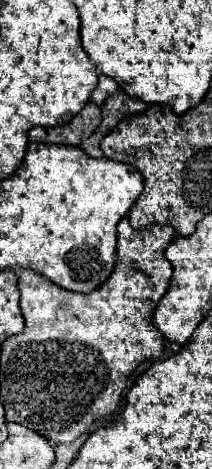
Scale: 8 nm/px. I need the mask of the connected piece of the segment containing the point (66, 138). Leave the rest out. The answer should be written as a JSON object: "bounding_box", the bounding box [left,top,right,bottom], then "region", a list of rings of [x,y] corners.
{"bounding_box":[28,102,100,146],"region":[[[88,102],[68,124],[56,128],[32,128],[28,138],[30,142],[50,142],[50,144],[72,144],[78,146],[88,138],[94,128],[100,124],[100,106]]]}

